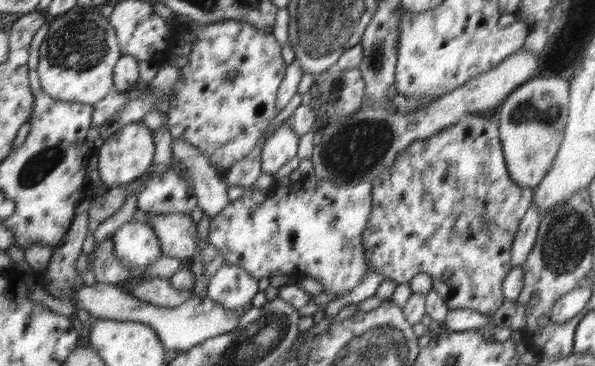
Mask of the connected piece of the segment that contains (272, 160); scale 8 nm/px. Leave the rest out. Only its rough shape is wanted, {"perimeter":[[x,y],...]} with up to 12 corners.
{"perimeter":[[284,122],[258,154],[275,174],[298,151],[300,136]]}

